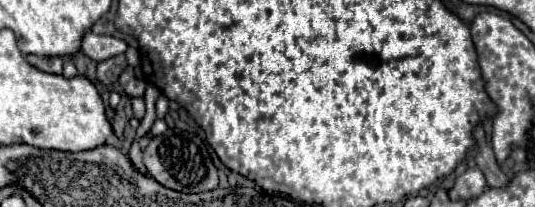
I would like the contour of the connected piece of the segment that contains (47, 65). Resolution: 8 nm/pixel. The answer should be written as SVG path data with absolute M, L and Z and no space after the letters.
M27 54L25 56L29 64L33 64L35 68L49 72L49 74L61 74L63 70L63 58L59 56L35 56L35 54Z

